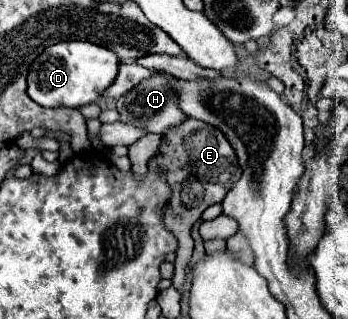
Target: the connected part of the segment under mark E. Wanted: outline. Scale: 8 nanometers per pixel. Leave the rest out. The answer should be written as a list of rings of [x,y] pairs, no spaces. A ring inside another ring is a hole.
[[[187,119],[179,127],[173,127],[171,131],[165,131],[163,143],[157,151],[157,161],[161,171],[165,173],[173,197],[169,205],[169,219],[165,219],[167,227],[177,235],[179,239],[179,251],[177,251],[177,261],[175,261],[175,277],[173,277],[173,287],[183,293],[185,287],[185,277],[189,273],[189,261],[193,253],[193,239],[191,239],[191,227],[195,221],[201,219],[203,211],[209,205],[221,203],[227,191],[237,183],[241,177],[241,167],[237,163],[237,155],[225,135],[203,121],[197,119]],[[181,191],[183,191],[183,201],[181,201]],[[179,205],[179,207],[177,207]],[[179,217],[179,219],[177,219]]]

